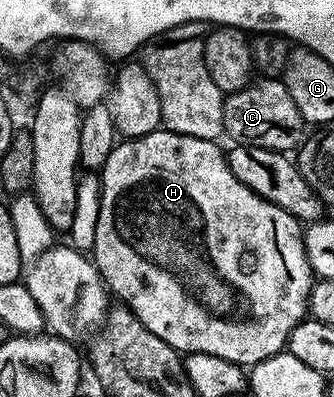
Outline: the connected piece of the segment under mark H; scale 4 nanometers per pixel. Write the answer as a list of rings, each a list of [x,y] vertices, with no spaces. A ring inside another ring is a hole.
[[[166,130],[120,139],[109,158],[101,165],[102,192],[93,261],[110,295],[115,300],[119,299],[116,301],[126,306],[142,322],[145,330],[157,334],[161,342],[169,342],[169,346],[173,346],[180,354],[213,354],[240,366],[250,366],[286,349],[289,334],[308,315],[307,299],[311,293],[313,273],[303,245],[304,229],[300,221],[293,214],[281,210],[281,206],[273,206],[273,202],[258,196],[245,182],[241,182],[241,178],[237,178],[229,166],[227,152],[219,149],[219,146],[214,140],[193,138]]]

